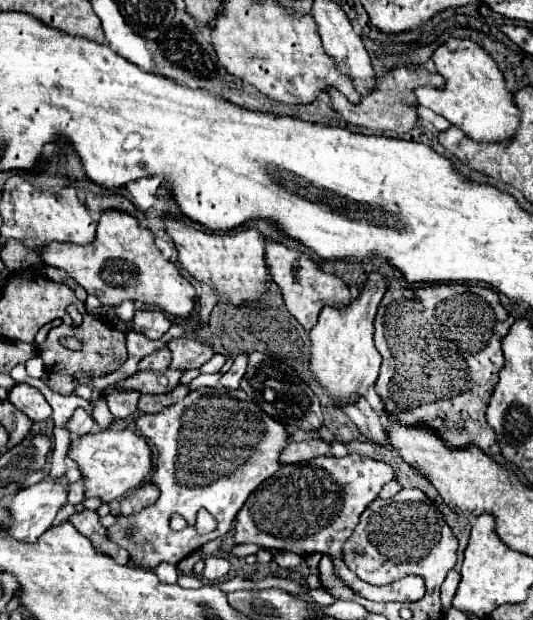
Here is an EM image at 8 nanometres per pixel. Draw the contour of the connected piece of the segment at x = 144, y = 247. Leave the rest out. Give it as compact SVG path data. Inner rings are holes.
M122 210L102 212L94 242L84 246L52 242L46 246L46 250L42 250L40 258L48 266L64 268L88 294L96 296L106 308L124 300L140 300L144 304L156 304L164 312L182 318L186 318L194 308L196 292L192 284L154 246L154 236L150 230L142 228L134 216Z

